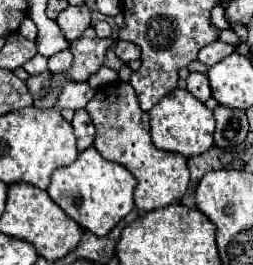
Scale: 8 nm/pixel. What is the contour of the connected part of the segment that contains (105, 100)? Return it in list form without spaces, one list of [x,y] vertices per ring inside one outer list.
[[[113,83],[107,87],[101,87],[97,95],[87,103],[85,111],[91,115],[93,125],[97,129],[93,147],[105,157],[107,161],[119,163],[125,169],[133,173],[137,179],[135,187],[135,205],[137,209],[149,213],[159,207],[167,207],[171,203],[177,203],[189,185],[189,169],[187,159],[169,151],[159,151],[151,143],[149,135],[149,115],[141,111],[135,91],[129,83]]]

